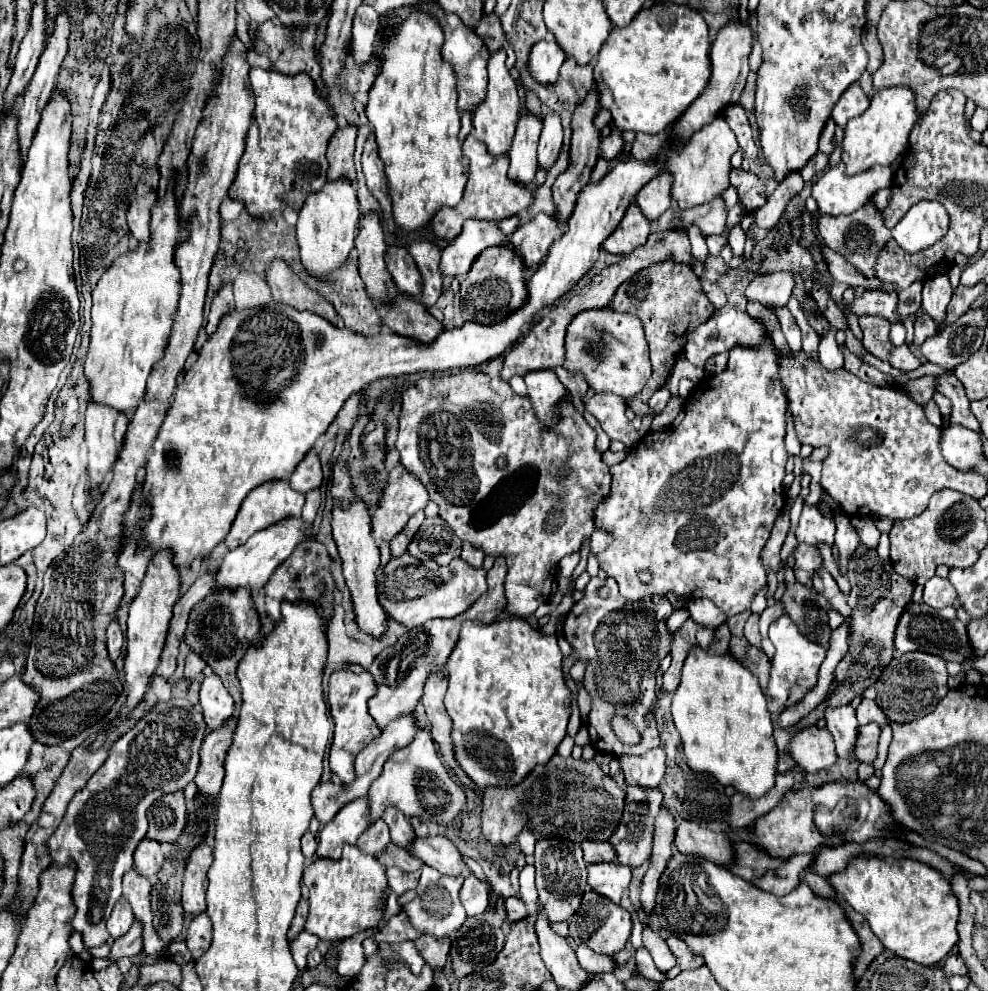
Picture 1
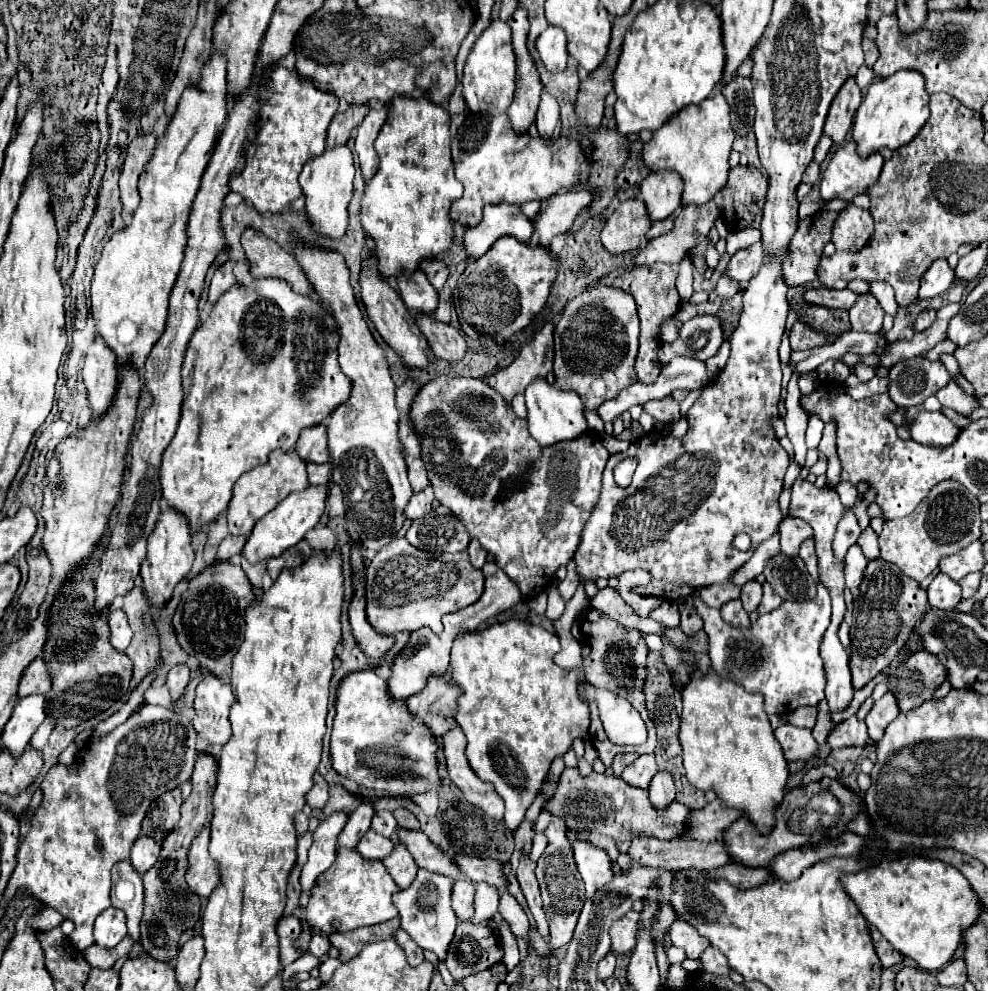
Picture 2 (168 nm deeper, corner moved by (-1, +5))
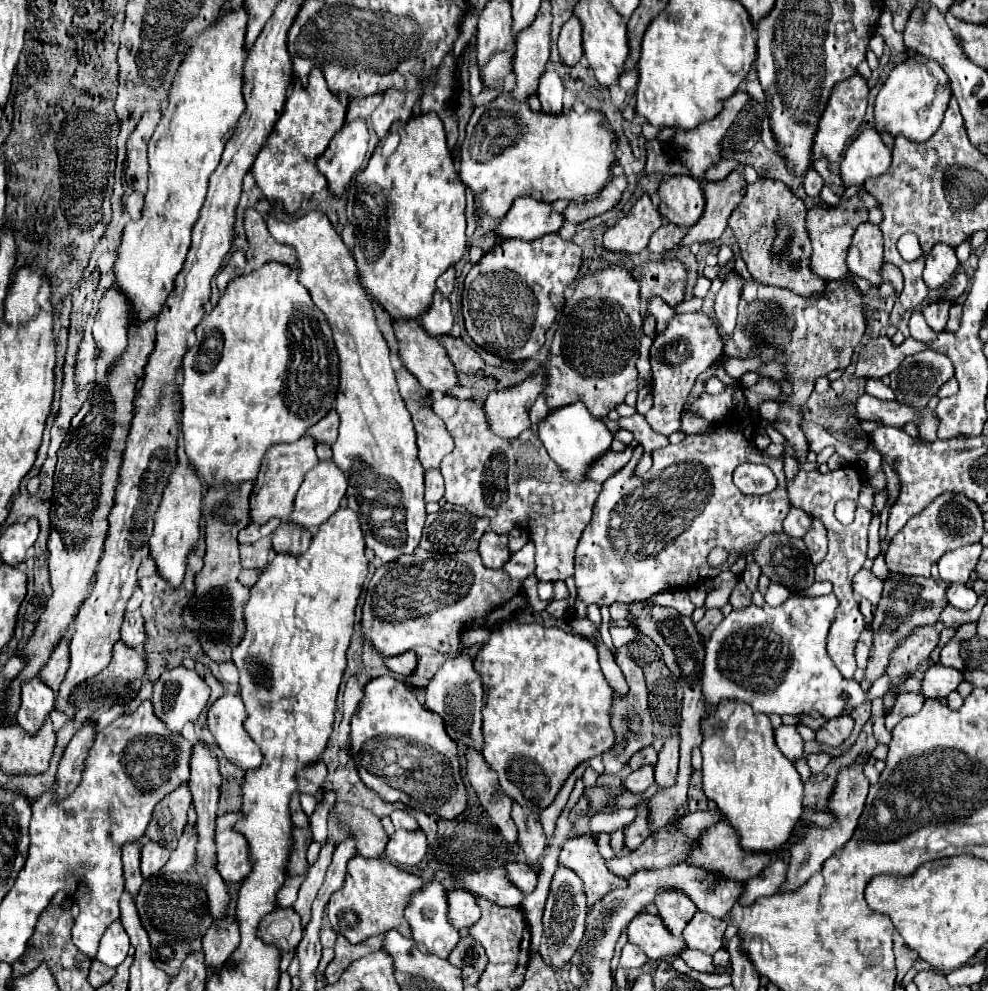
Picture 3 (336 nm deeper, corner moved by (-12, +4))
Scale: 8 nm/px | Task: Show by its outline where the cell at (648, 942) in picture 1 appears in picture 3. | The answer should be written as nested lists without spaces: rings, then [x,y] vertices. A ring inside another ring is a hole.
[[[686,948],[686,950],[682,950],[680,958],[682,958],[692,970],[698,970],[698,972],[708,972],[708,974],[712,974],[712,972],[722,974],[722,972],[724,972],[724,970],[714,968],[712,956],[706,956],[706,954],[698,952],[698,950],[688,950],[688,948]]]

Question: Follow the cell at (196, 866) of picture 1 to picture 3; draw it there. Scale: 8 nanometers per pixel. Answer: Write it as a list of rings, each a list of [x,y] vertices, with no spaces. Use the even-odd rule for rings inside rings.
[[[240,812],[216,818],[216,870],[228,886],[238,884],[244,874],[250,872],[246,840],[242,834],[234,834],[234,822],[238,822],[238,818]]]

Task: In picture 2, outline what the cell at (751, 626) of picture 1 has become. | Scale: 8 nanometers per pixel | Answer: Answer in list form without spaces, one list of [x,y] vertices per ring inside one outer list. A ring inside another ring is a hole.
[[[747,581],[743,587],[741,587],[741,597],[743,601],[743,607],[747,613],[751,613],[753,609],[759,607],[759,601],[761,601],[761,585],[757,581]]]

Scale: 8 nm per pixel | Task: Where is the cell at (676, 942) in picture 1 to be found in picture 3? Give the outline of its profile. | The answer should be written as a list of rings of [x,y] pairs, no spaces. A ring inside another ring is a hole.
[[[696,912],[694,918],[688,922],[688,926],[684,928],[682,938],[688,948],[696,948],[704,954],[714,954],[718,948],[722,948],[724,930],[726,930],[726,924],[722,920]]]

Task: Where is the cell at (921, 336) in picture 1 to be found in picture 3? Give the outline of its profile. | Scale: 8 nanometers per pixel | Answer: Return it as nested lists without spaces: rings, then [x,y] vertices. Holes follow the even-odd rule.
[[[948,300],[934,302],[934,304],[928,304],[926,308],[922,308],[922,314],[924,314],[924,318],[926,318],[926,322],[930,324],[932,330],[942,332],[942,330],[946,328],[948,308],[950,308],[950,302],[948,302]]]

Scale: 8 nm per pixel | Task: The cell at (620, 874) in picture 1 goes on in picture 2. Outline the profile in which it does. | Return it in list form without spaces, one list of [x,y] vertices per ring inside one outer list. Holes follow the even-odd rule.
[[[583,839],[571,841],[571,849],[573,849],[577,871],[585,883],[587,895],[589,893],[593,895],[613,879],[611,859],[607,857],[607,853],[603,853],[603,849],[595,849],[595,845]]]

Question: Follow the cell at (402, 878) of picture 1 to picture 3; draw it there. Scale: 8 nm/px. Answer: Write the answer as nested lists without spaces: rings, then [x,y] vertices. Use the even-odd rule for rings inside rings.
[[[396,830],[386,846],[386,856],[390,862],[396,862],[400,866],[418,866],[426,854],[426,848],[428,844],[422,830]]]

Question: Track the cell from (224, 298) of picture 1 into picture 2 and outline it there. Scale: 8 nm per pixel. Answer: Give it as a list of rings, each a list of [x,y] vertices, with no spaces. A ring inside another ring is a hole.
[[[223,261],[217,267],[209,285],[209,303],[215,303],[227,289],[231,289],[237,283],[233,275],[233,267],[235,267],[235,261]]]

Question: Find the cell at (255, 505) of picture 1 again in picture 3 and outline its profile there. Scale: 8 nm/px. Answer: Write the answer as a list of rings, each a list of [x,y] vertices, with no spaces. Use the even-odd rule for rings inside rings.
[[[302,436],[294,444],[278,444],[266,452],[266,458],[262,462],[262,470],[256,478],[252,494],[250,494],[250,522],[266,524],[270,518],[286,520],[290,516],[294,496],[296,496],[304,476],[318,464],[318,456],[316,456],[314,446],[316,446],[314,438]]]

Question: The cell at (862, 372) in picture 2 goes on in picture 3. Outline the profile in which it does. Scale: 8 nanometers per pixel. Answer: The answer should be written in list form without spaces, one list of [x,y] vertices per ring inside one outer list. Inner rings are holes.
[[[868,378],[868,380],[866,380],[866,392],[870,392],[872,396],[876,396],[876,398],[880,398],[880,400],[896,400],[892,388],[884,386],[882,380],[870,380],[870,378]]]

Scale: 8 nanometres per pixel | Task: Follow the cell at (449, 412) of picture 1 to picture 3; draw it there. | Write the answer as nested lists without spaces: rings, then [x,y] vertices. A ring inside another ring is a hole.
[[[448,394],[434,400],[432,410],[444,420],[446,430],[456,442],[456,448],[442,460],[440,466],[446,482],[446,502],[464,506],[478,518],[488,518],[490,528],[496,534],[526,530],[530,540],[536,544],[538,580],[556,582],[572,576],[574,550],[592,518],[592,508],[602,484],[630,460],[632,450],[606,450],[602,458],[590,464],[590,470],[586,470],[582,480],[570,482],[546,454],[540,438],[530,428],[514,440],[500,438],[490,428],[484,404]]]

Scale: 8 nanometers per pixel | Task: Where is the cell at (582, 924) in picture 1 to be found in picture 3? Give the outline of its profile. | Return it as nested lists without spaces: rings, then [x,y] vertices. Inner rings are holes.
[[[638,914],[628,926],[628,942],[638,946],[648,958],[662,960],[670,954],[678,954],[686,948],[682,938],[668,934],[664,922],[652,914]]]

